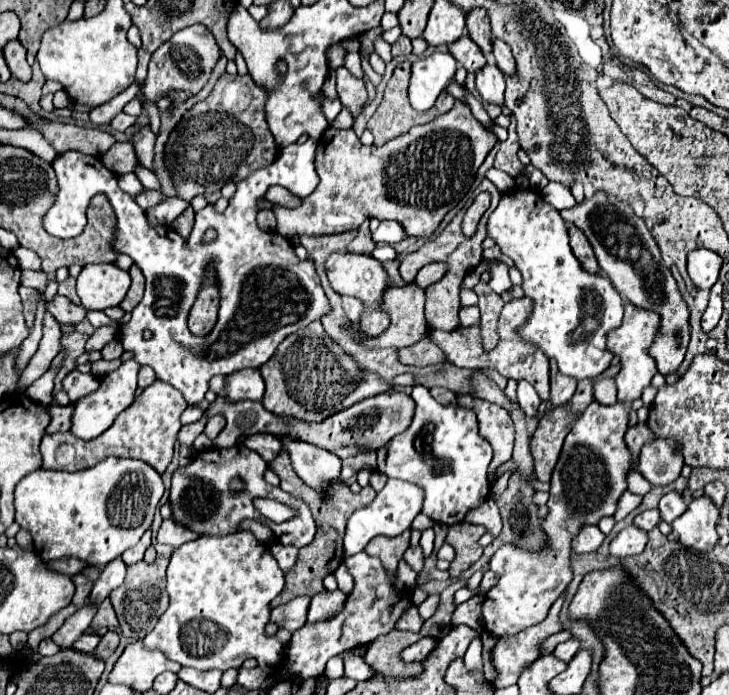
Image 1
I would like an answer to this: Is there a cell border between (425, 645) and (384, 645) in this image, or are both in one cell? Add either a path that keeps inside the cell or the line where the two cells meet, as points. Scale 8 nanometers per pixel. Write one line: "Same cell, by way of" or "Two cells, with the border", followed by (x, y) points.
Two cells, with the border (420, 639), (415, 645), (409, 646), (402, 653), (401, 658), (405, 662), (416, 662), (418, 660), (425, 659)

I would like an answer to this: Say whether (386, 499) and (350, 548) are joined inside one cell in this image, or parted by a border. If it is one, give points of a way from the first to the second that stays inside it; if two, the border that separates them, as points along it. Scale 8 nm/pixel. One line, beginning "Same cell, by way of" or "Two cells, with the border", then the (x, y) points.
Same cell, by way of (368, 523)

